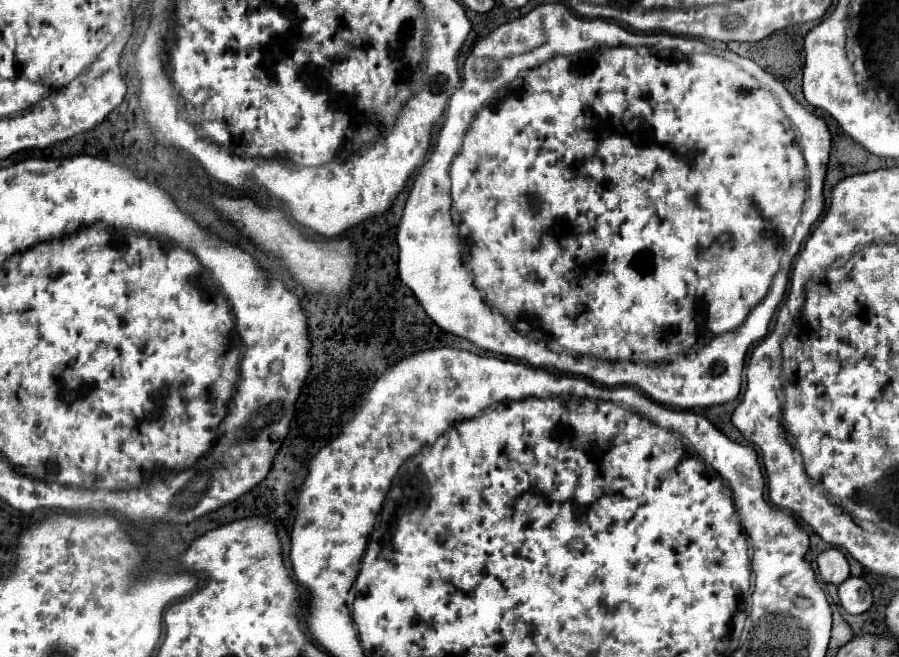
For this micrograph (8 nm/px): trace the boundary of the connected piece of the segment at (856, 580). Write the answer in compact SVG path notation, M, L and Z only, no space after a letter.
M849 577L839 585L839 603L851 615L861 615L871 607L871 587L861 577Z

